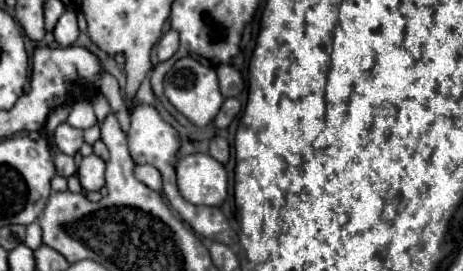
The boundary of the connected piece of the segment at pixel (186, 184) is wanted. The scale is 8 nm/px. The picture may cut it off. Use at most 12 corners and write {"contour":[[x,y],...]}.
{"contour":[[209,154],[183,156],[179,192],[197,206],[227,198],[225,168]]}

